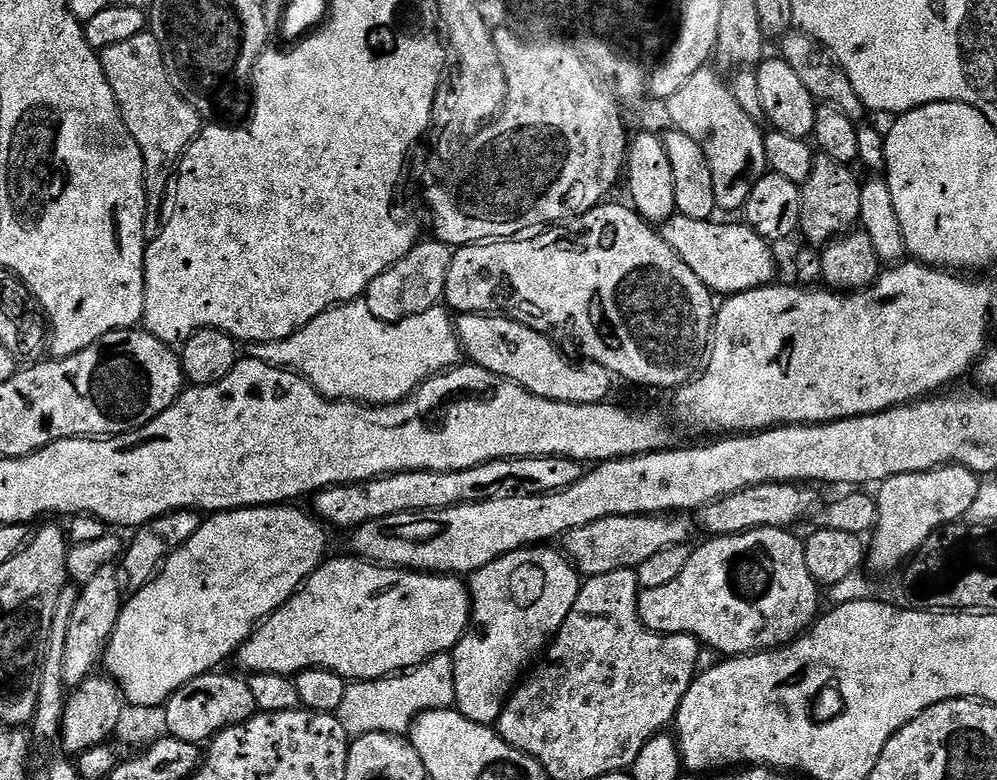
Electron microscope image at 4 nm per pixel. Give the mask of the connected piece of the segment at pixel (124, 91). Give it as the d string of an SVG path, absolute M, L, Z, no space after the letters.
M145 30L126 42L103 49L99 53L106 82L114 90L118 110L126 130L138 142L144 159L144 186L148 190L148 211L156 214L160 207L165 207L164 191L169 191L170 177L177 171L178 165L188 147L202 131L202 117L187 104L174 90L164 65L162 46L151 31Z

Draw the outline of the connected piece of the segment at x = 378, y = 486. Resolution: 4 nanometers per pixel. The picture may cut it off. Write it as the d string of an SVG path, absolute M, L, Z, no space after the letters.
M525 456L519 460L492 460L489 464L479 464L470 470L457 472L393 472L391 476L379 476L377 480L366 480L362 484L339 484L337 488L326 488L323 492L315 493L314 512L325 525L333 524L336 528L355 530L371 520L381 520L403 512L426 512L437 508L453 508L459 504L477 504L483 500L561 492L574 486L574 482L578 482L581 475L581 461L565 456Z

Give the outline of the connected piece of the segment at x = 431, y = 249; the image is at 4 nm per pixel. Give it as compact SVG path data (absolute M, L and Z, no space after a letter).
M435 238L417 242L412 249L394 266L390 266L374 282L370 282L366 293L366 303L370 306L370 314L382 322L397 324L406 318L414 318L414 314L426 314L426 310L437 307L444 299L446 274L450 270L453 249Z

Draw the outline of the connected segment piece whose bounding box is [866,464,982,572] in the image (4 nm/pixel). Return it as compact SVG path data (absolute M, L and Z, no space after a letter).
M950 464L929 472L898 474L883 481L875 493L879 520L876 531L870 536L870 547L866 552L867 567L872 567L876 572L899 569L934 533L967 517L970 506L974 506L978 498L981 483L977 473L960 464Z

